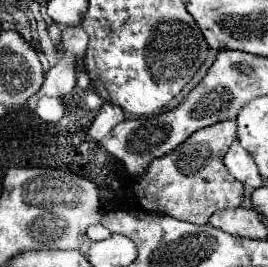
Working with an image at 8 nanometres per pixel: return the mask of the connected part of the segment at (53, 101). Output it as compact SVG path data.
M43 96L37 102L35 114L48 123L57 123L64 116L65 106L61 99Z

